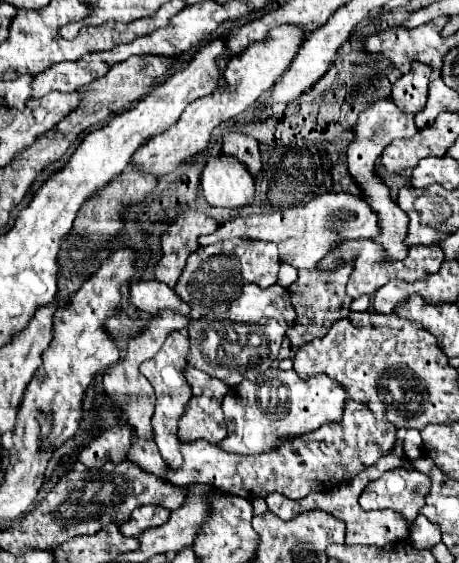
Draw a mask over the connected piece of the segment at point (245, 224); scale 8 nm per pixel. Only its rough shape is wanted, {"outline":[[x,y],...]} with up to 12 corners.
{"outline":[[325,193],[305,205],[235,217],[231,237],[273,241],[281,263],[313,269],[343,239],[375,239],[363,197]]}

